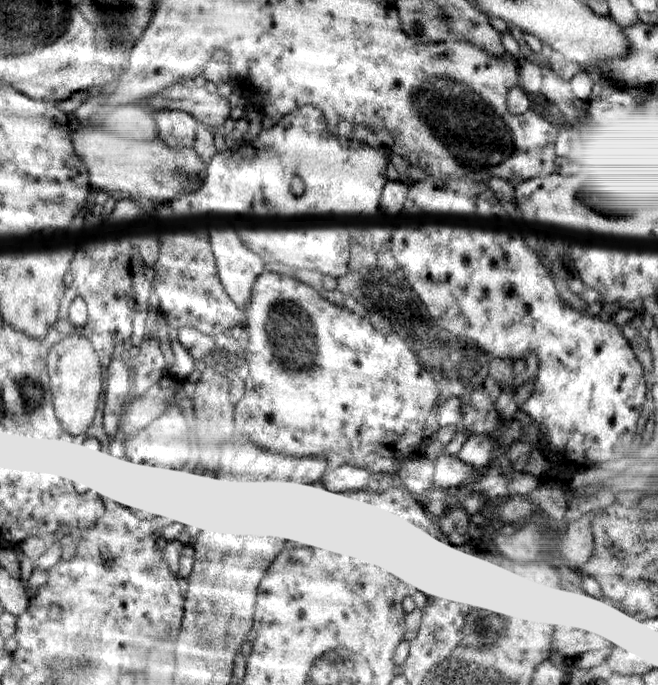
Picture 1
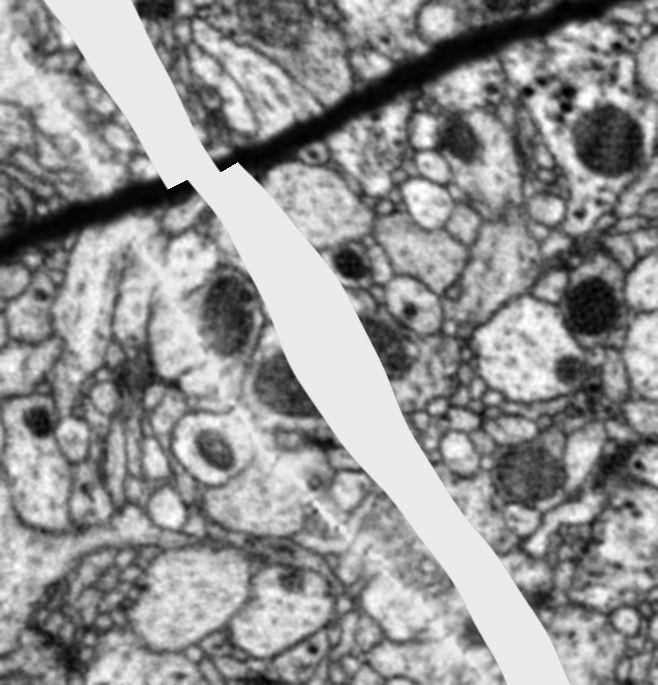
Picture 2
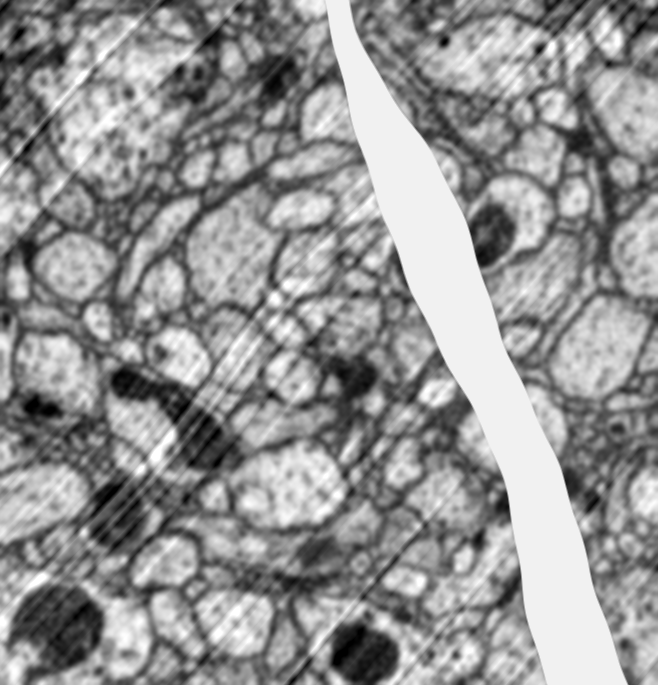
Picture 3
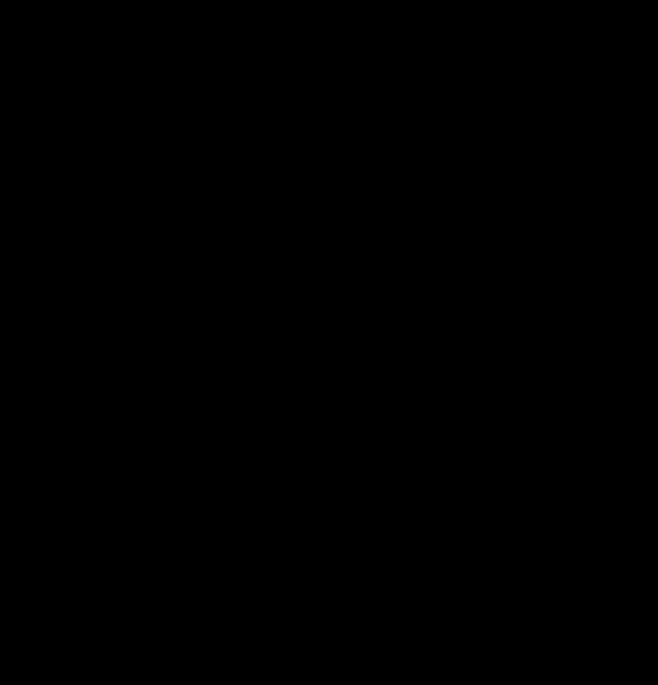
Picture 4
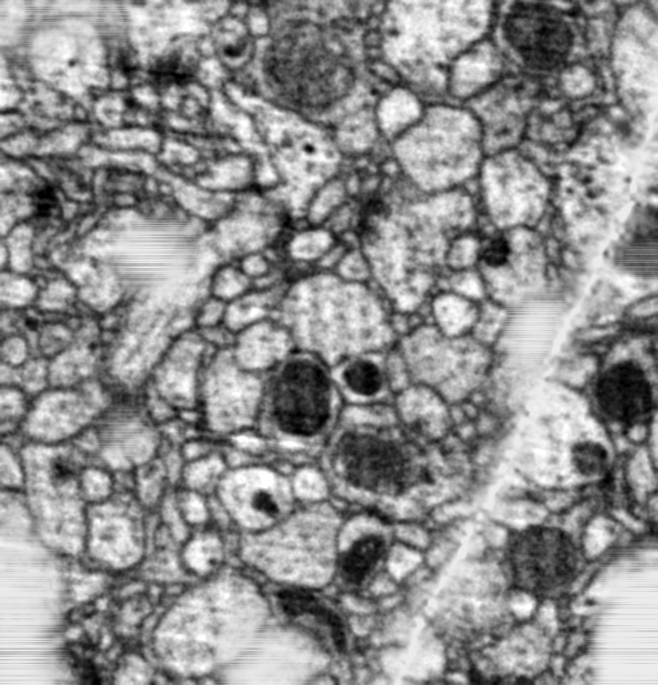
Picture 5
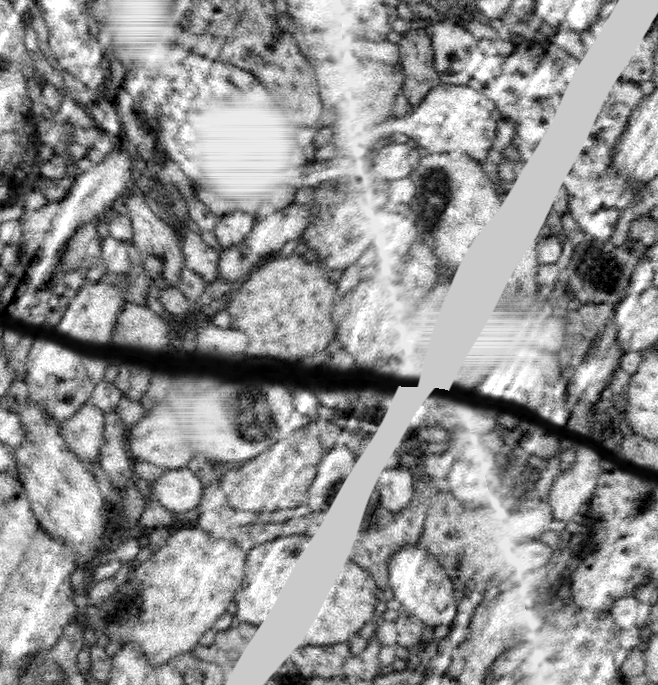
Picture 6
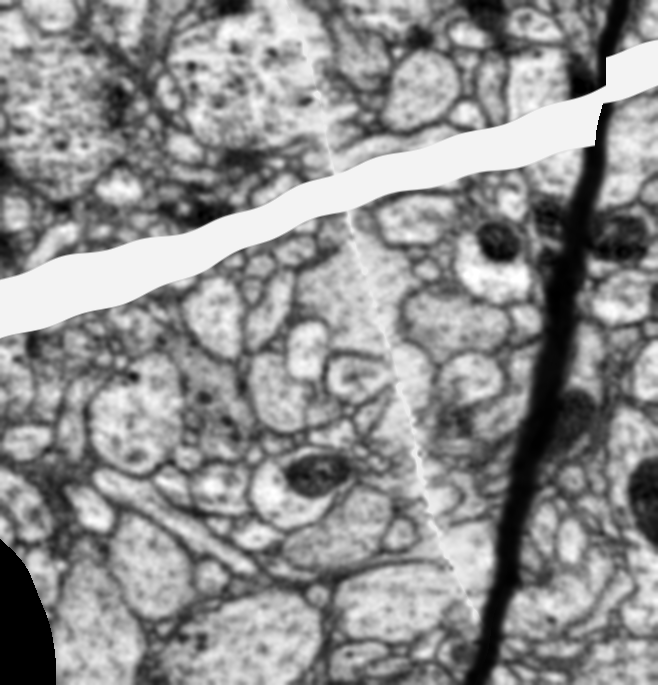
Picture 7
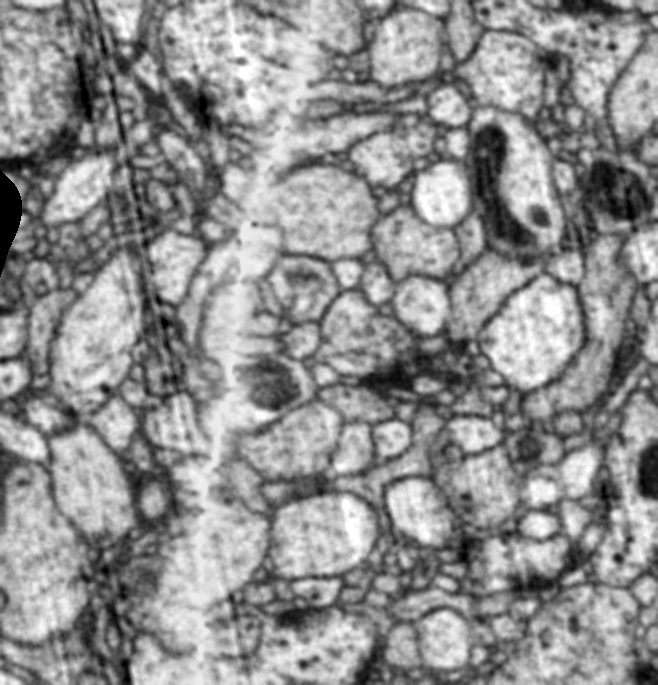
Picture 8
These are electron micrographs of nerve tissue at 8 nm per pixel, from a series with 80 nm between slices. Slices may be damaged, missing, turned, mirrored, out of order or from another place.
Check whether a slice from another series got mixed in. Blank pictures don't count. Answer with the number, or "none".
1

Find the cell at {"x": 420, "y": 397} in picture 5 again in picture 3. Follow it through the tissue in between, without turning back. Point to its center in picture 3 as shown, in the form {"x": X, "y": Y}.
{"x": 291, "y": 376}

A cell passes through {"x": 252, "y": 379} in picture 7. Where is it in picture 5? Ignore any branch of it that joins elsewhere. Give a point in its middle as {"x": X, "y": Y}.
{"x": 230, "y": 400}

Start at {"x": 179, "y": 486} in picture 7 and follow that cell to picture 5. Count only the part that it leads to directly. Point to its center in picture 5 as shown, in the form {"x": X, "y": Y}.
{"x": 97, "y": 484}

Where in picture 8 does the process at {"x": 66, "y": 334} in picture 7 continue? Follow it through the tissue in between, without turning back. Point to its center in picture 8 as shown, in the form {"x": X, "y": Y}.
{"x": 43, "y": 276}

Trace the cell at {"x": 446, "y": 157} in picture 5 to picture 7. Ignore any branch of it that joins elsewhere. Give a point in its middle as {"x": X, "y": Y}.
{"x": 425, "y": 86}

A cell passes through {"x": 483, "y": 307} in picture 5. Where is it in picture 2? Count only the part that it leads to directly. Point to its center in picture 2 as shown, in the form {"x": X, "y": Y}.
{"x": 464, "y": 225}

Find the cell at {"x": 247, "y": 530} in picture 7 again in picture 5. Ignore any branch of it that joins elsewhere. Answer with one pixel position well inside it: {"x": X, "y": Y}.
{"x": 203, "y": 554}

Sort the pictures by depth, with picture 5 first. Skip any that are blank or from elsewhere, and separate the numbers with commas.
5, 2, 6, 8, 3, 7

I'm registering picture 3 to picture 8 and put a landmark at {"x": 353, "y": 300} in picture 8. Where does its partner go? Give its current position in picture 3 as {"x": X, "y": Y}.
{"x": 296, "y": 316}

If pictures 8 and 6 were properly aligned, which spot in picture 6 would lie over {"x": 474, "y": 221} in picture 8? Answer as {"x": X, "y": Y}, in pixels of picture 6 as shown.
{"x": 416, "y": 266}

